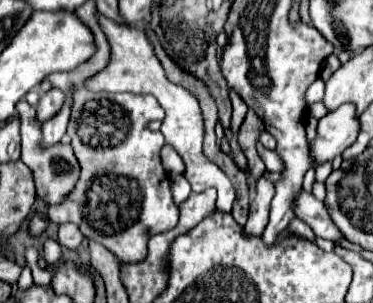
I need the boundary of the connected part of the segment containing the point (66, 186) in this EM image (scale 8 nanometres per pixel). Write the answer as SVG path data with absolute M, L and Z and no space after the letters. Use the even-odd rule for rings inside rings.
M25 99L21 103L17 103L17 117L21 121L21 161L33 171L37 195L41 199L45 199L47 203L55 205L61 201L61 197L67 195L69 189L73 189L73 183L77 181L77 175L79 175L79 163L71 151L71 145L57 143L49 149L39 147L41 125L35 119L35 107L29 105Z

